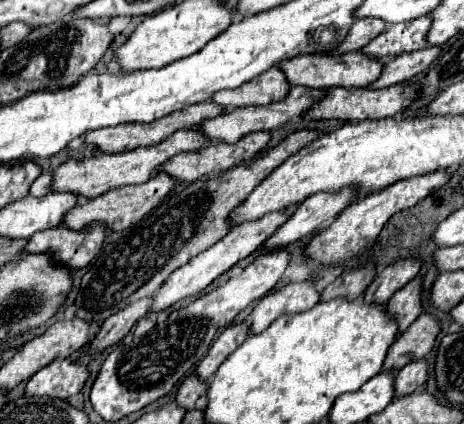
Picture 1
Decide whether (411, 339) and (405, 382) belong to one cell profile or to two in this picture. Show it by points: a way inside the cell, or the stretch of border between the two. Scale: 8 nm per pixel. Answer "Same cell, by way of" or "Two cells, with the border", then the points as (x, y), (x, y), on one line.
Two cells, with the border (397, 371), (400, 371), (402, 368), (404, 368), (404, 366), (411, 364), (414, 360), (421, 360), (422, 358), (426, 357)

